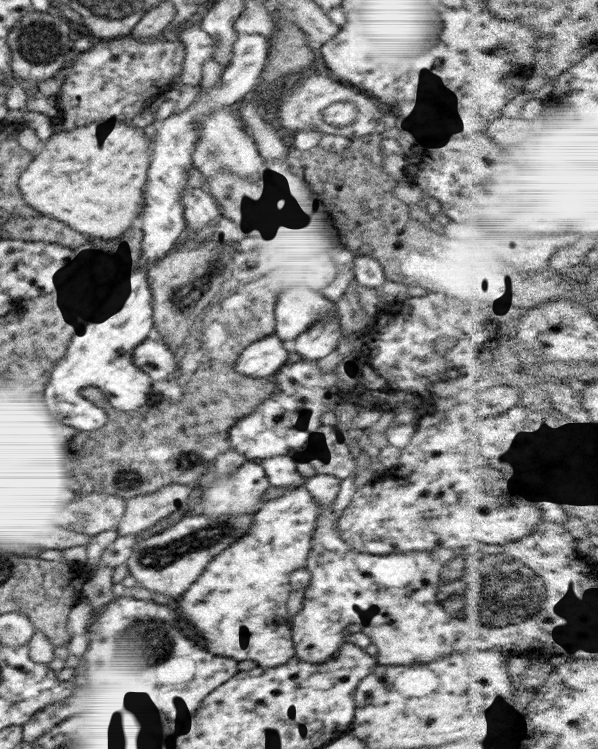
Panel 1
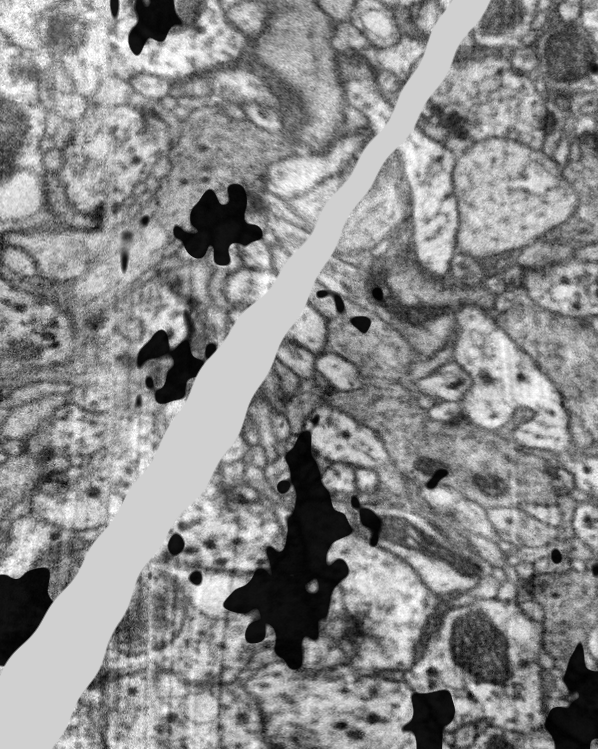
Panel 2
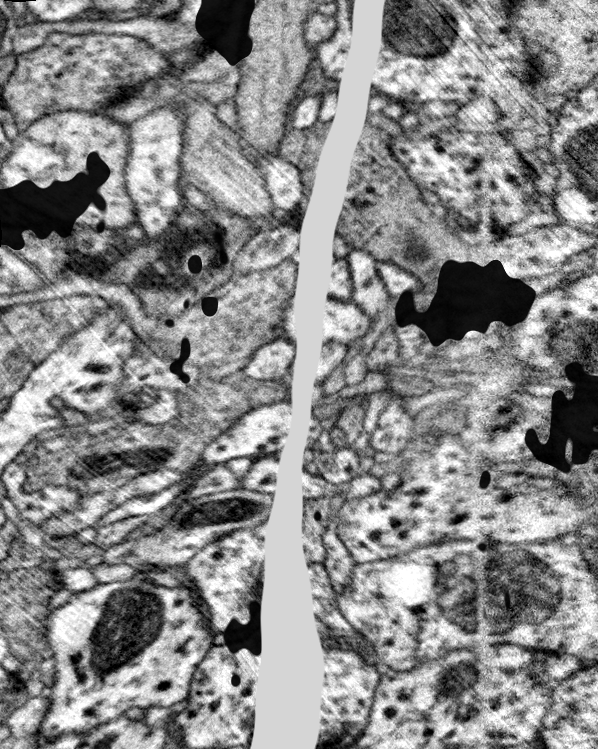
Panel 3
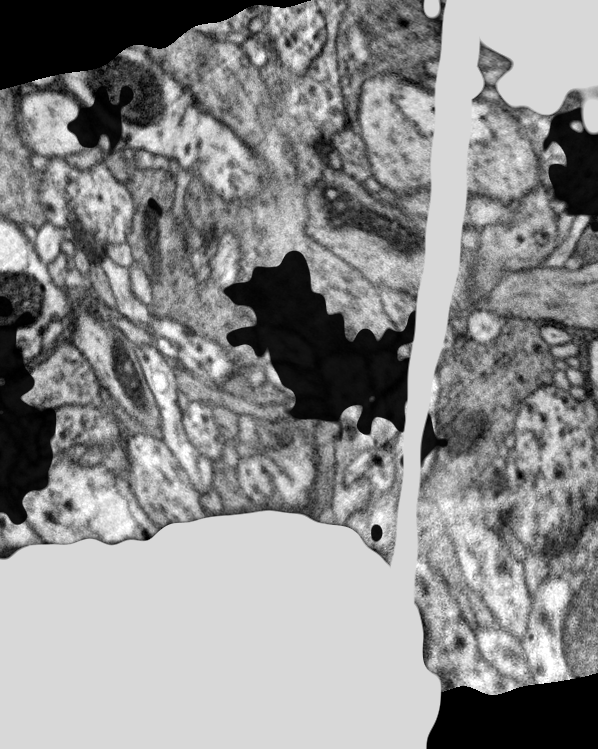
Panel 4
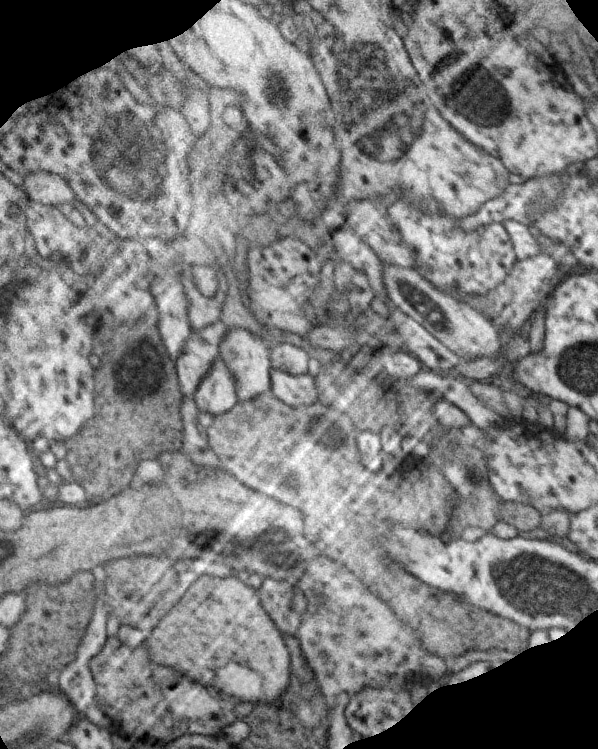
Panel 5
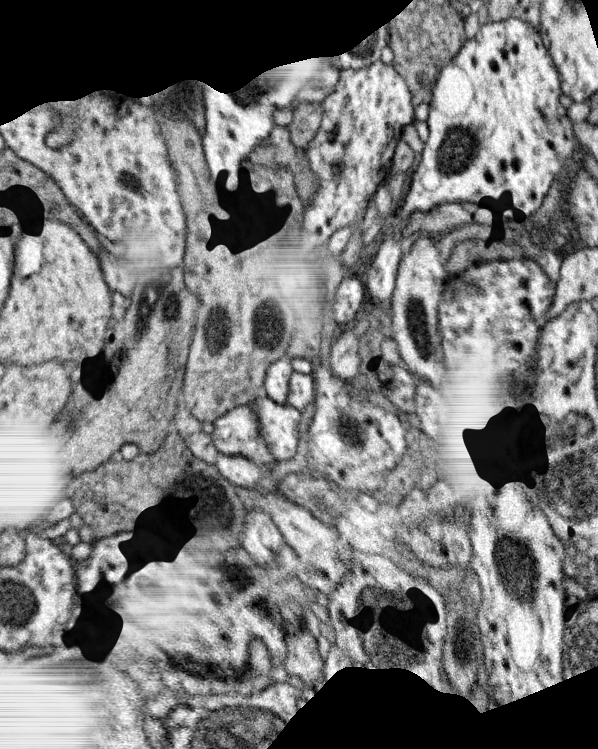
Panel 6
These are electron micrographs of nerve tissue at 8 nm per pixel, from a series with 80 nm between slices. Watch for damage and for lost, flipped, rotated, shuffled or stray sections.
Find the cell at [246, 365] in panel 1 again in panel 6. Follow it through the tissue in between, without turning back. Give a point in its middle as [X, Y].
[278, 376]

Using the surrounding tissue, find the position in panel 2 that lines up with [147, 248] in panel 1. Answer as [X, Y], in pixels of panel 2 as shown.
[450, 276]

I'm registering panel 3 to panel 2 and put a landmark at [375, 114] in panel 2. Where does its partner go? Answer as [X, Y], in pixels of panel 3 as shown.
[205, 93]

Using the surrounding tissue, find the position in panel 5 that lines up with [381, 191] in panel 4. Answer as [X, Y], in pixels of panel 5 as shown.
[249, 580]

